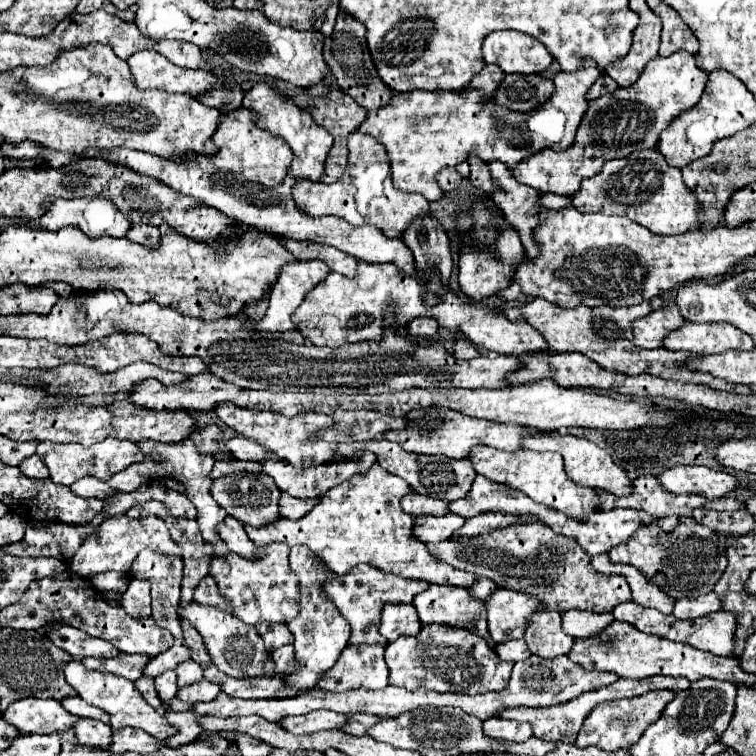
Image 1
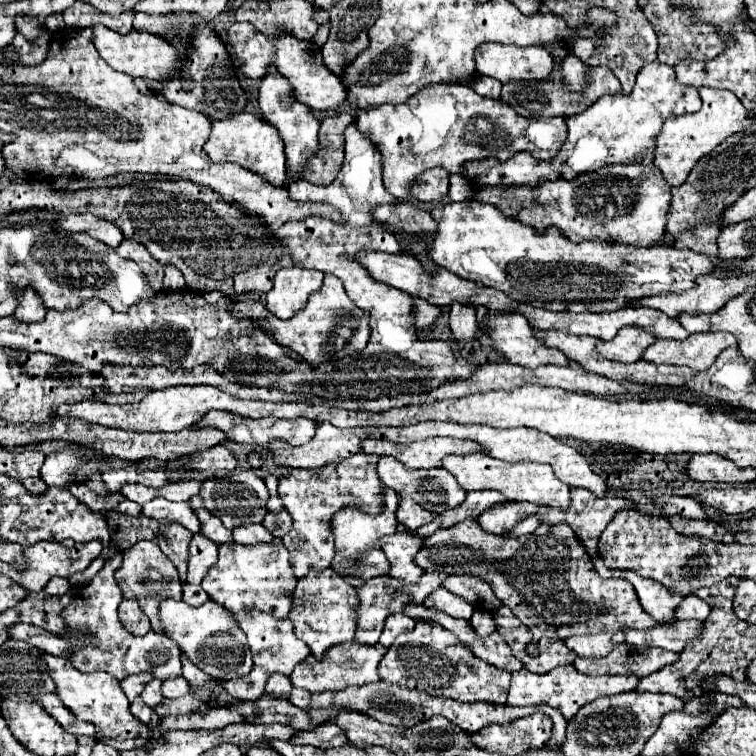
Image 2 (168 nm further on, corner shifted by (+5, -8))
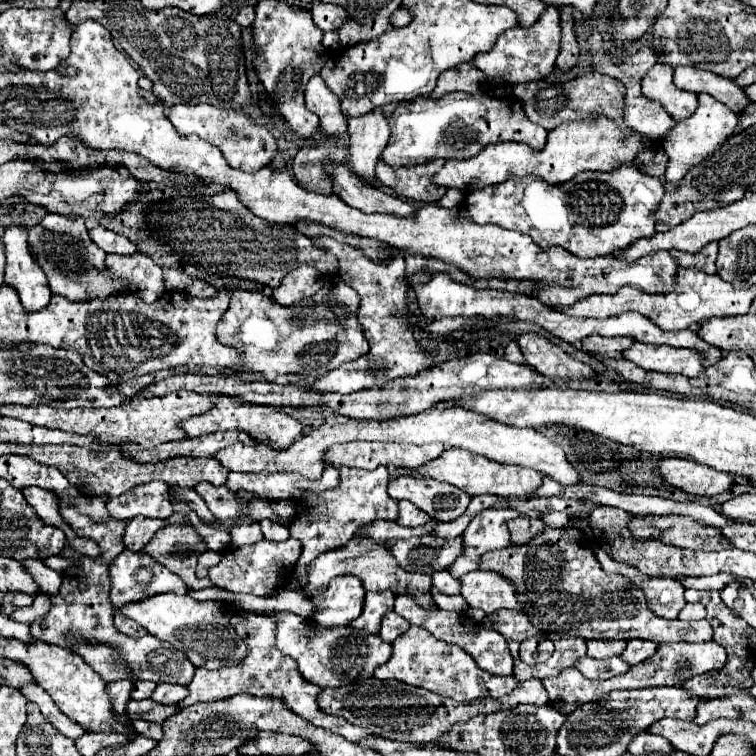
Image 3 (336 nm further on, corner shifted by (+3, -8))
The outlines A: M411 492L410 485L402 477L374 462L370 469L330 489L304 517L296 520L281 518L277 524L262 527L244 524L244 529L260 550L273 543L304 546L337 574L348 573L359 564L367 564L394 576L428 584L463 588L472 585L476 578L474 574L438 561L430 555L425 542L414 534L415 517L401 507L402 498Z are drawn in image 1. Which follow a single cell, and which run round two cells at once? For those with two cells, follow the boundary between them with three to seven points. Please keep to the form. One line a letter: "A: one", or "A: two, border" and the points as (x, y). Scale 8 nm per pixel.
A: one

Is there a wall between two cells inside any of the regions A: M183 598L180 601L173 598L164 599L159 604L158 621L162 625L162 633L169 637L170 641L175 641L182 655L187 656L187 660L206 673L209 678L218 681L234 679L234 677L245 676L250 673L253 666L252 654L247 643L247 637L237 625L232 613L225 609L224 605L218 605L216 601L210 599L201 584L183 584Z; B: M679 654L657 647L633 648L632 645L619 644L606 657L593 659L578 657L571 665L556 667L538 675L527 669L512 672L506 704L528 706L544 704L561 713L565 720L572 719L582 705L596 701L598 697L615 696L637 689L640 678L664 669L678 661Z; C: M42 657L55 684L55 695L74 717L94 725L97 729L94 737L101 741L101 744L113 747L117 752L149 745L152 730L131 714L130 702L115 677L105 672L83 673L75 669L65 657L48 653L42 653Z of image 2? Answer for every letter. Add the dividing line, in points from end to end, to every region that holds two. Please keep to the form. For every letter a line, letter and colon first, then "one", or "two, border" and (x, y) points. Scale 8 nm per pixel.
A: two, border (209, 599), (198, 606), (193, 606), (181, 600)
B: two, border (571, 664), (590, 676), (633, 674), (639, 678)
C: one

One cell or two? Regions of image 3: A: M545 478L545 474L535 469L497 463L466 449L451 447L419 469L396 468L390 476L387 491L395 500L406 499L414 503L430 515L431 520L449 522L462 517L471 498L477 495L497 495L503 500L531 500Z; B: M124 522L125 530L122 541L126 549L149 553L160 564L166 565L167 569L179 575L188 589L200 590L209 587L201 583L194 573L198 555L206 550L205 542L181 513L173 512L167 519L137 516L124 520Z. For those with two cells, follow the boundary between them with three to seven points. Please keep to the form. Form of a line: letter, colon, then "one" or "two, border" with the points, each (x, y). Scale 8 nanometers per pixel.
A: two, border (394, 474), (407, 473), (450, 482), (461, 488), (471, 497)
B: two, border (187, 524), (170, 524), (161, 528), (142, 549)

